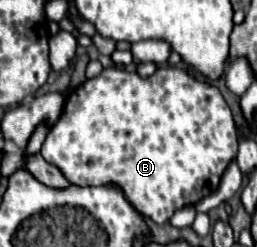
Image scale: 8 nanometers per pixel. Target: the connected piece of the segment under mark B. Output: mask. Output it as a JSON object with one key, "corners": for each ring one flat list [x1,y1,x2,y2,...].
{"corners":[[170,66,158,68,150,78,106,68,100,76,86,80,66,96,64,110,46,134,40,154,72,184,118,184,140,214,156,224,164,224,176,210,196,204,218,188,224,170,238,154,238,136,228,104,218,88,208,82,196,80,188,72]]}

